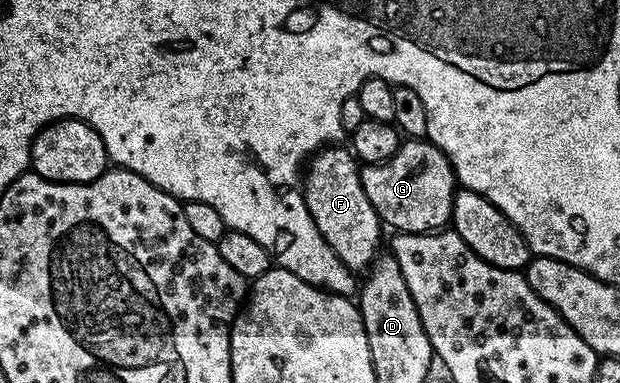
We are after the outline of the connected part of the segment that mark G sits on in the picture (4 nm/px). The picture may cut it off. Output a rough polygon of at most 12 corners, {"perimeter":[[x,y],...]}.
{"perimeter":[[430,140],[400,141],[360,165],[361,188],[384,227],[438,232],[457,189]]}

